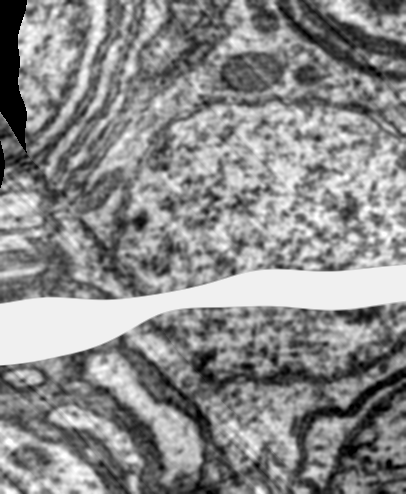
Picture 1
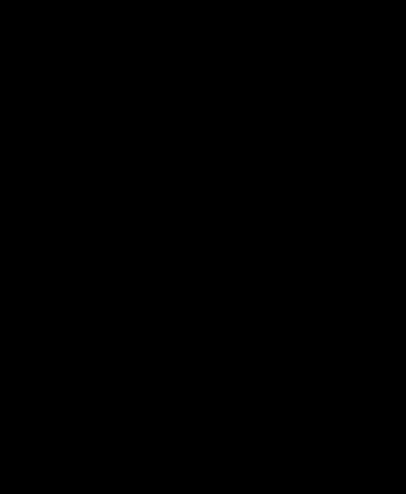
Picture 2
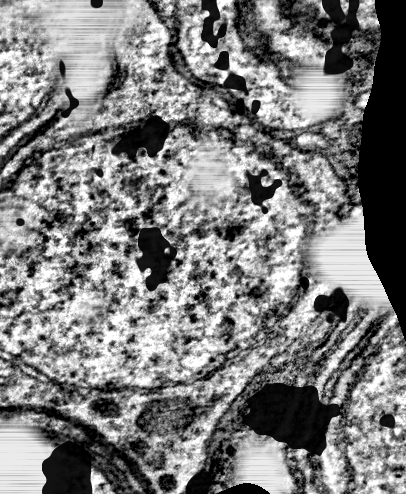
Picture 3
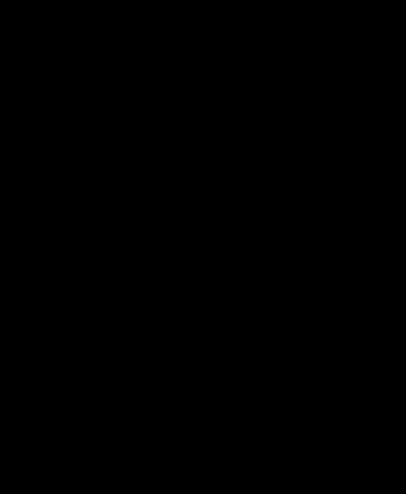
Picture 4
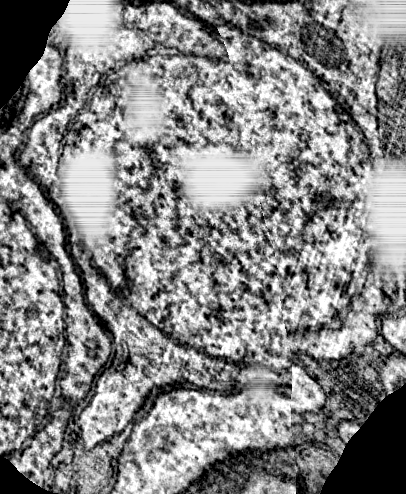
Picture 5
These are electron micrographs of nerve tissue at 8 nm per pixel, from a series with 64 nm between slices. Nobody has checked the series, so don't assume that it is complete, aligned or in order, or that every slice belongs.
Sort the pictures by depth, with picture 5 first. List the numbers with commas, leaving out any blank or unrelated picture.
5, 3, 1

